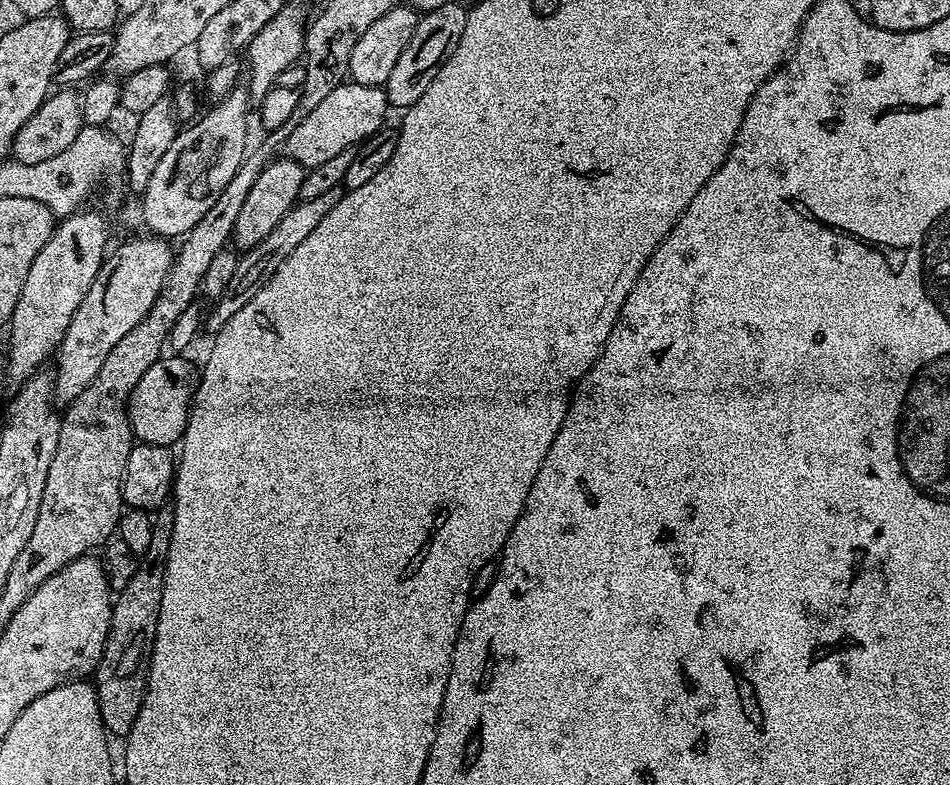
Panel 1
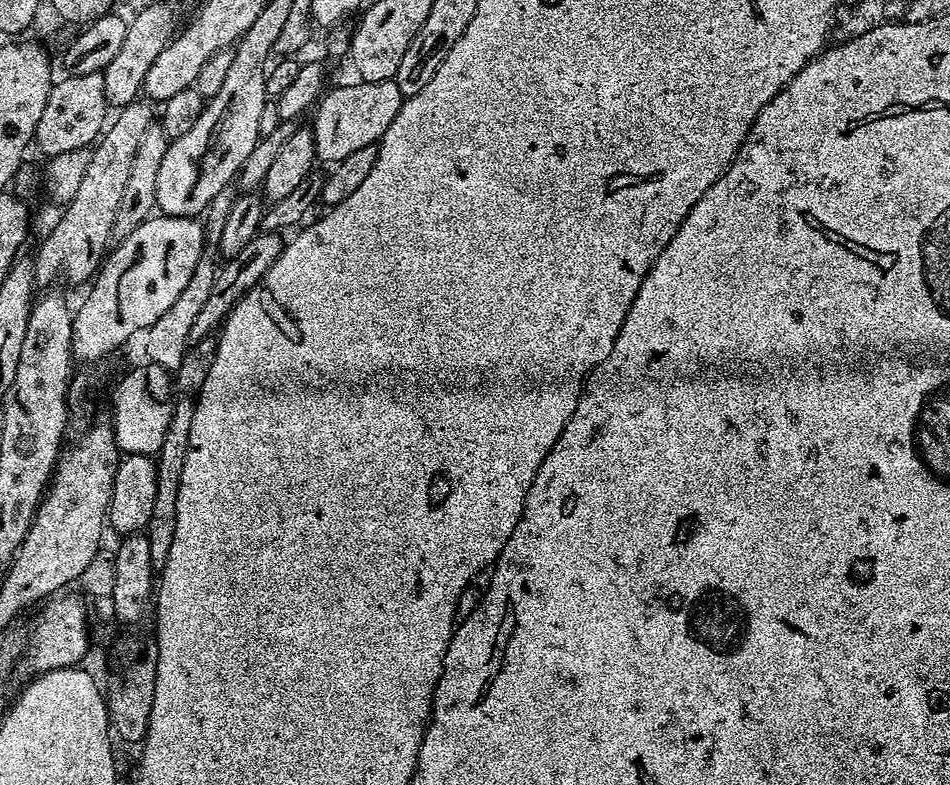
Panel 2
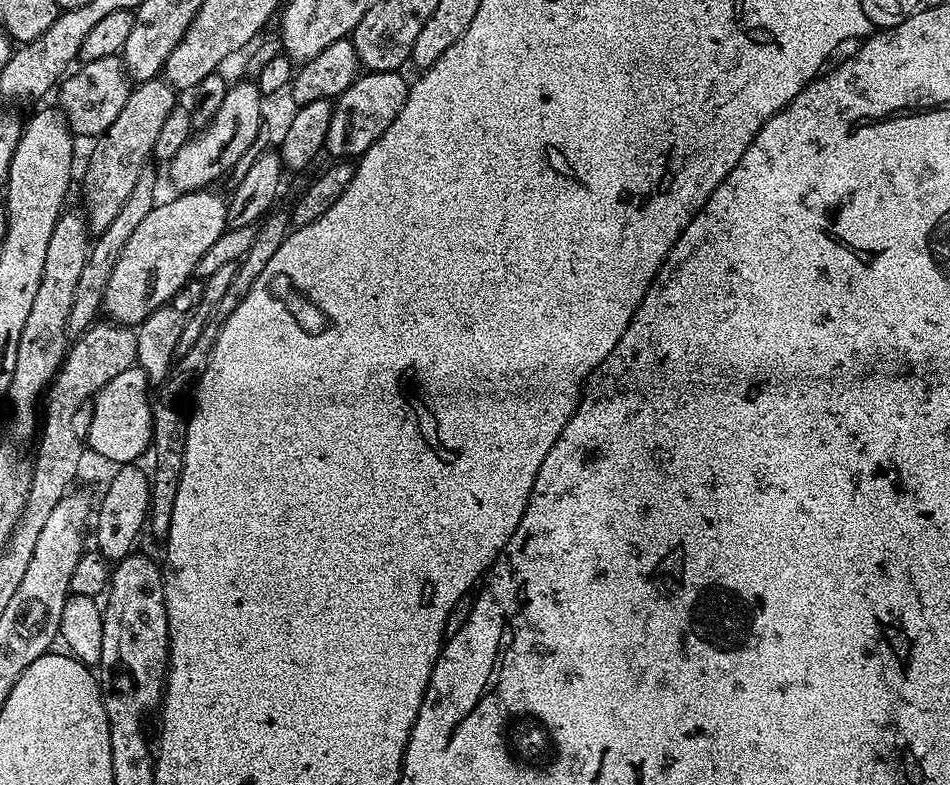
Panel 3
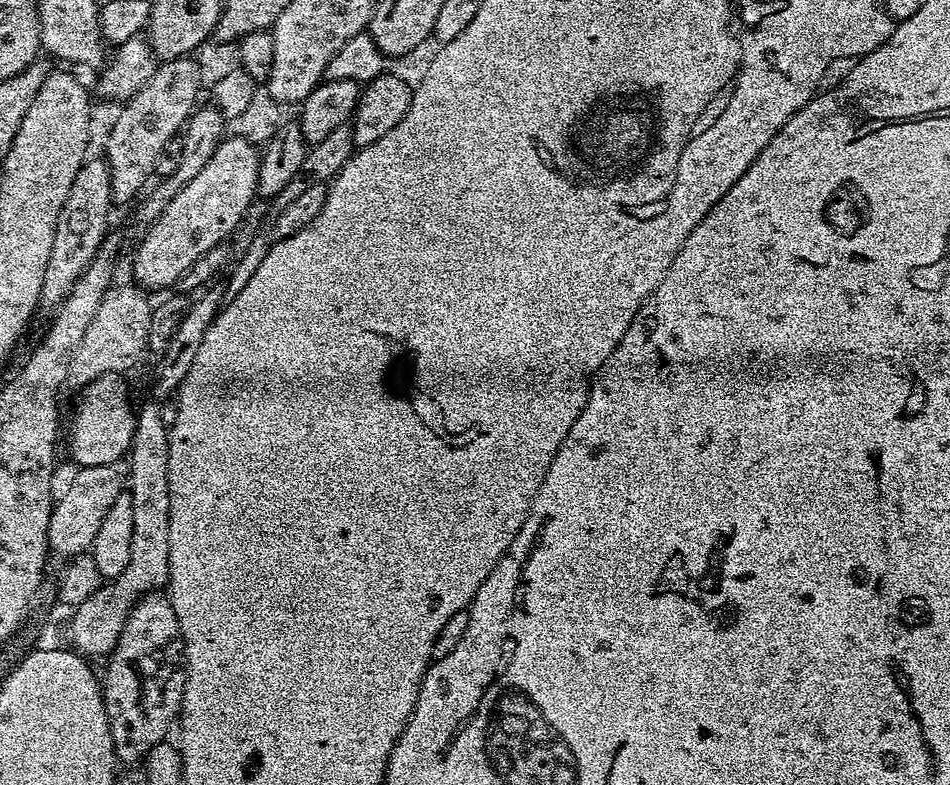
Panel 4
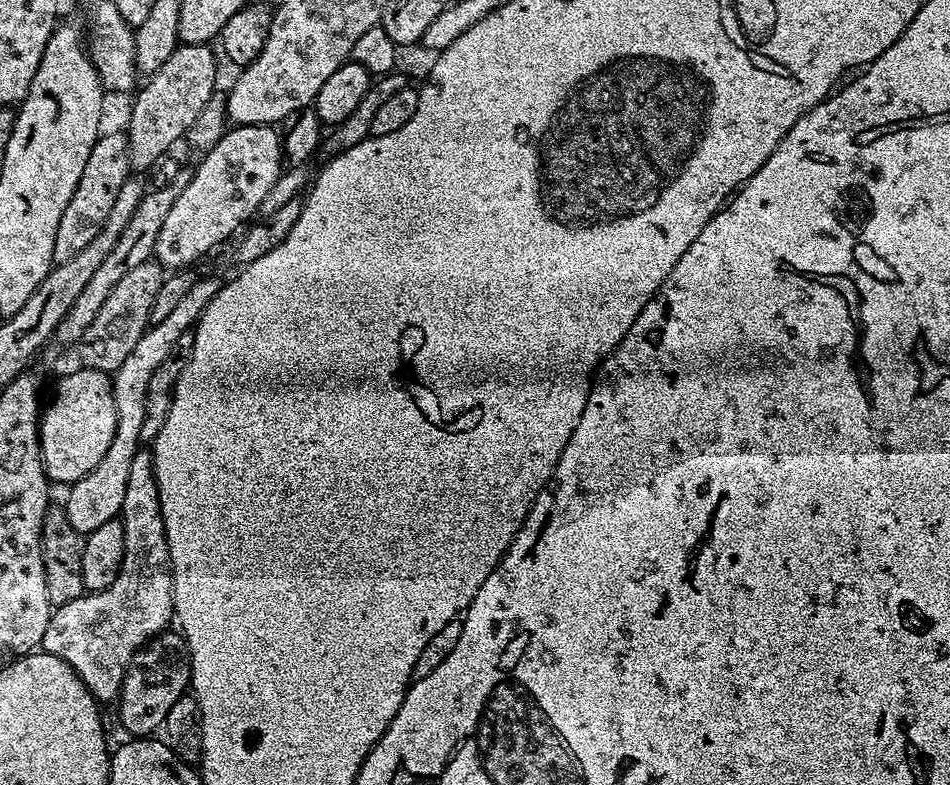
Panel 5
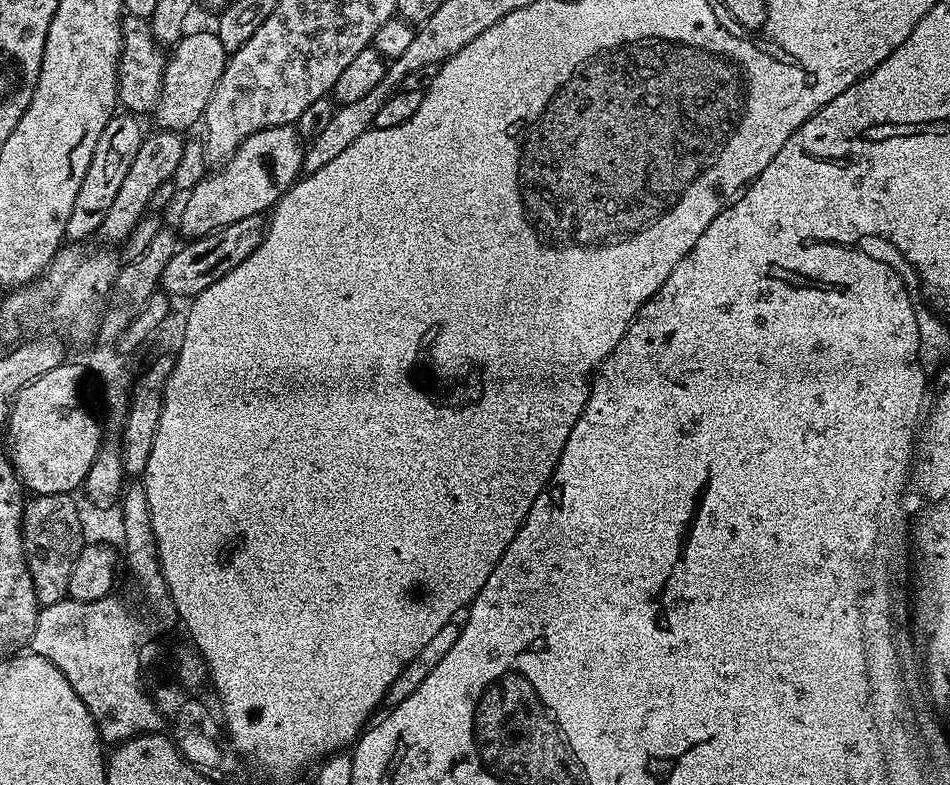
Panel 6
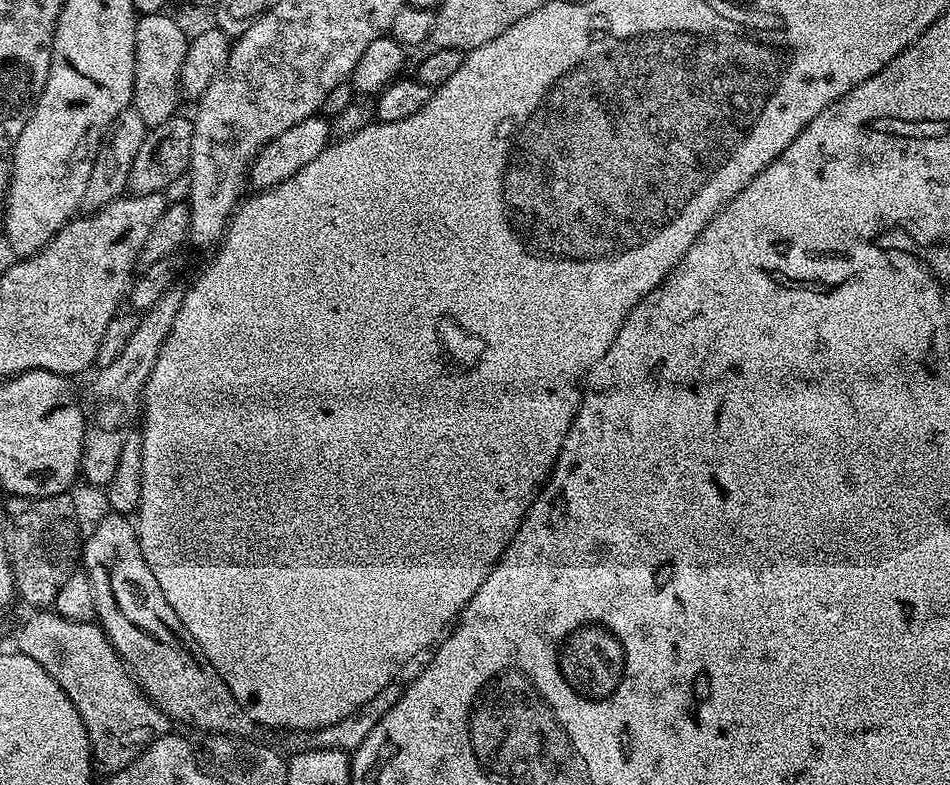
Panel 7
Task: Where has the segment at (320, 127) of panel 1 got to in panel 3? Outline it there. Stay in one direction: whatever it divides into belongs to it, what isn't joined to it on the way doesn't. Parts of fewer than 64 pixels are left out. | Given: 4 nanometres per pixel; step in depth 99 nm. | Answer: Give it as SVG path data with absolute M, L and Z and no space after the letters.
M365 71L341 96L336 97L332 105L327 155L332 155L332 158L359 158L376 147L382 134L386 134L390 122L398 118L398 110L402 110L408 97L410 84L402 77L400 72Z

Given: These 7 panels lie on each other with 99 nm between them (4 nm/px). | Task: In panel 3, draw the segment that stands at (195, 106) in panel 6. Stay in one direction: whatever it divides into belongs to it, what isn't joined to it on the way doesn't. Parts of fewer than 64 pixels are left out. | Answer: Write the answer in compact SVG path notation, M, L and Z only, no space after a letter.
M141 80L129 91L126 106L122 106L122 114L110 122L110 126L95 141L92 153L88 156L88 169L84 172L84 205L88 227L93 233L105 232L118 218L118 210L130 198L138 174L153 159L154 142L162 130L162 122L166 122L170 110L178 106L177 89L167 80Z

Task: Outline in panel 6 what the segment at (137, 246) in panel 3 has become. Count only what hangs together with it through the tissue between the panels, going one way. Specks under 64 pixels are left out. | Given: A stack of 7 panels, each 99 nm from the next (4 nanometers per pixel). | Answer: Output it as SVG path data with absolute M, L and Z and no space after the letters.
M290 124L258 130L241 142L232 157L204 175L187 193L188 201L180 212L180 228L185 237L205 236L242 218L267 213L301 175L305 145L300 144L296 130Z

